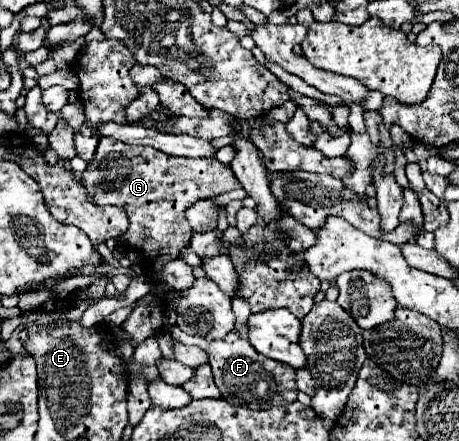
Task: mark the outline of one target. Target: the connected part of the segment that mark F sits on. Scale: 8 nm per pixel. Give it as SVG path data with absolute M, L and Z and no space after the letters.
M233 297L231 305L233 305L233 313L237 315L237 321L235 321L235 329L225 339L207 341L198 335L192 336L183 332L176 324L170 328L169 332L180 343L195 345L207 351L215 385L219 387L223 399L229 401L231 405L241 405L249 409L269 409L283 401L295 401L297 387L295 387L293 367L281 365L279 361L259 355L247 339L247 317L251 315L249 303L243 297Z

